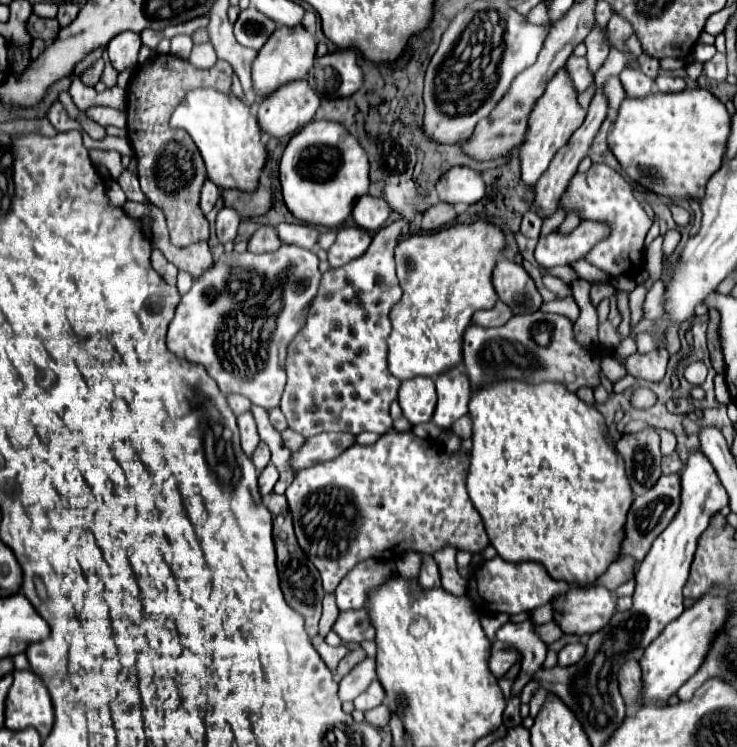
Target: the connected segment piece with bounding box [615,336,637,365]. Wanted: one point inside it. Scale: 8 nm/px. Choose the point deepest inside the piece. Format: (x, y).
(627, 346)

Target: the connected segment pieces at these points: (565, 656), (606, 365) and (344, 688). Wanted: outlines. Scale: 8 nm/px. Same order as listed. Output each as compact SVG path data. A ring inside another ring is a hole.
M581 643L565 645L565 647L559 651L559 665L563 665L563 667L573 665L573 663L581 661L583 655L585 655L585 645L581 645Z
M603 355L601 357L601 369L603 369L603 373L607 375L609 381L617 381L617 379L627 375L627 371L611 355Z
M367 657L363 663L359 663L349 675L345 675L339 683L339 699L341 701L353 701L357 695L361 695L369 683L375 679L375 659Z

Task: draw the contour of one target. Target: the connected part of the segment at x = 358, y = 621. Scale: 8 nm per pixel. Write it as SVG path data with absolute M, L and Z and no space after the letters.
M365 611L339 613L333 631L343 639L343 643L363 643L375 637L373 627L365 617Z

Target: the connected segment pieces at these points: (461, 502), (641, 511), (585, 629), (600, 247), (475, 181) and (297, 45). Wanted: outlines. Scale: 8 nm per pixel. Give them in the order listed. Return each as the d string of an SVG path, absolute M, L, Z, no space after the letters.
M395 429L387 431L385 435L381 435L377 439L377 443L373 445L353 445L349 447L347 451L343 451L337 459L331 459L331 461L323 461L319 465L313 465L309 469L301 469L295 473L295 479L293 483L287 487L285 491L285 497L289 501L289 511L293 515L293 525L295 525L295 535L297 535L297 541L301 545L301 549L307 553L307 557L311 559L311 563L319 569L321 573L321 579L323 579L323 589L327 593L333 593L339 585L339 581L361 561L365 559L395 559L399 557L401 553L405 551L417 551L417 553L435 553L437 549L445 547L445 545L453 545L457 549L465 549L465 551L471 551L471 553L479 553L481 549L485 549L489 545L489 539L487 539L487 533L485 533L485 527L483 527L483 521L477 513L475 507L471 507L471 499L467 495L467 489L465 489L465 477L467 477L467 465L469 465L469 453L463 453L463 451L457 451L451 455L447 455L437 443L429 441L429 439L421 439L417 437L415 433L399 433Z
M663 475L649 491L645 491L633 499L633 505L631 505L631 509L627 513L627 521L625 521L625 537L621 541L619 557L631 555L639 563L647 555L653 539L669 525L669 521L677 513L679 493L681 493L679 475Z
M605 587L573 589L553 599L555 621L563 633L597 633L617 613L617 597Z
M593 165L587 173L575 173L559 205L565 207L565 211L577 209L581 219L607 221L611 225L611 235L589 251L587 255L589 263L609 271L613 277L615 275L637 275L641 271L643 239L647 231L651 229L653 219L643 211L643 207L637 203L633 195L631 185L615 169L607 165Z
M453 167L437 183L439 199L451 205L473 205L485 197L485 181L471 167Z
M303 25L277 27L277 31L269 37L269 43L265 43L265 47L261 47L261 51L257 53L257 57L253 61L251 77L253 77L253 89L255 89L257 99L265 99L275 89L279 89L283 83L307 79L313 63L315 63L315 39L313 39L313 35L309 35Z

